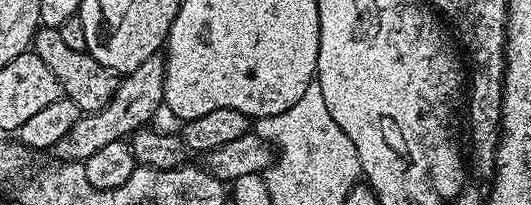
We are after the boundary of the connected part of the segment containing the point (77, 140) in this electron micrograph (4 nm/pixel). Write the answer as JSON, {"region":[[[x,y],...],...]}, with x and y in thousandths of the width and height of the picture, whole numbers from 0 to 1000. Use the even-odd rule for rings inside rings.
{"region":[[[296,268],[275,288],[275,307],[252,327],[252,346],[224,380],[215,463],[200,522],[183,551],[156,556],[147,600],[117,678],[109,678],[102,746],[117,785],[164,785],[177,737],[192,737],[200,698],[232,688],[273,624],[294,546],[303,546],[309,507],[309,278]]]}

